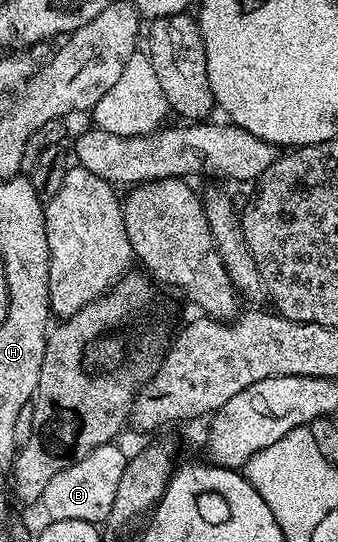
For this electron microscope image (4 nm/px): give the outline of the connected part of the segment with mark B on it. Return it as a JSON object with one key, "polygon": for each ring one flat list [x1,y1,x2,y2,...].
{"polygon":[[118,443,104,447,96,447,80,463,72,463,72,467,64,467,60,475,53,477,44,487,44,495,40,502,46,508,50,521,60,519,84,519,95,523,105,522,108,511,112,511,112,499,116,499,116,487,120,483,120,475,124,475,127,454,122,454]]}

